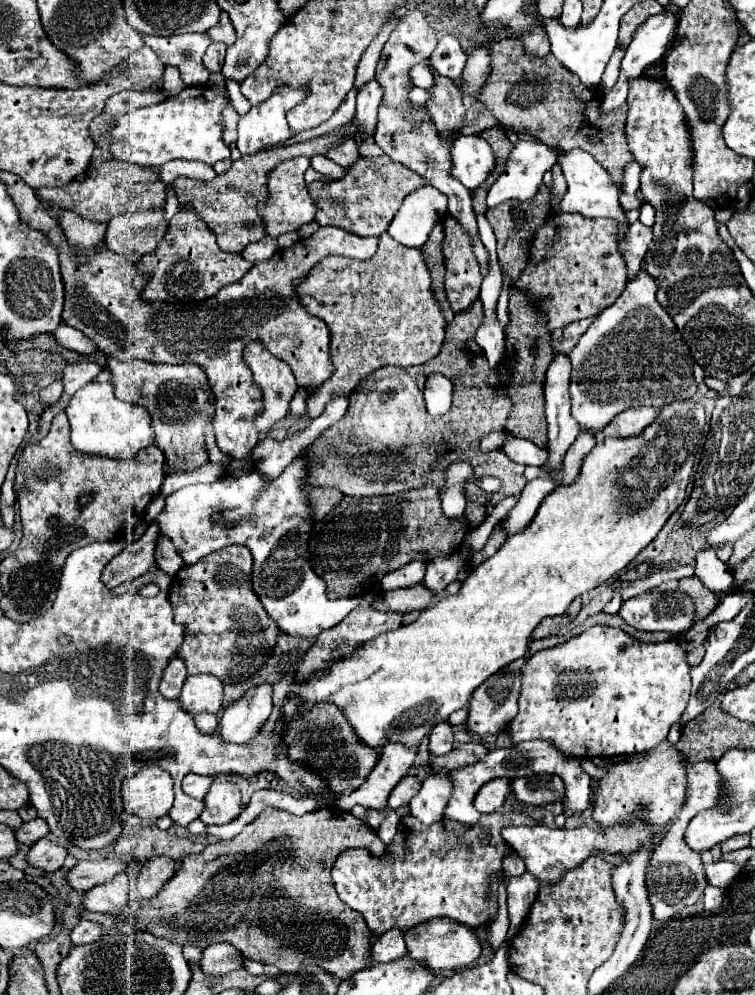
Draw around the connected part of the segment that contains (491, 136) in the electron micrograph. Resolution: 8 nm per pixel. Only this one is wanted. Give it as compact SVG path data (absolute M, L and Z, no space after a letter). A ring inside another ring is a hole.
M493 126L493 128L489 128L489 130L483 132L483 138L489 142L489 146L493 148L493 152L497 156L497 168L505 170L505 162L509 158L511 148L513 148L513 144L505 136L505 132L499 126Z

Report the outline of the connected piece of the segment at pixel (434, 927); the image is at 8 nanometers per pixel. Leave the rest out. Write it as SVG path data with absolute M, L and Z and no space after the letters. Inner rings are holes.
M433 918L433 920L427 920L427 922L417 924L415 928L407 930L405 944L407 944L409 956L429 964L429 968L433 972L459 970L459 968L473 964L481 956L481 942L475 934L475 928L471 928L467 924L459 924L455 920L447 920L447 918Z

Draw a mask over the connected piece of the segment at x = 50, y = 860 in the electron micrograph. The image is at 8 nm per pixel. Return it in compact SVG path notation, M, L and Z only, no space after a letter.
M41 838L31 846L31 850L27 854L27 860L29 860L29 864L33 864L37 868L43 868L47 872L55 872L57 868L63 866L67 854L69 852L67 852L65 846L53 842L53 840Z

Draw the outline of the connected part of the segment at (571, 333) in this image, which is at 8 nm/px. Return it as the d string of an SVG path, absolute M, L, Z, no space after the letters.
M585 318L585 320L579 320L579 322L573 322L569 326L553 330L555 352L571 352L591 322L593 322L593 318Z

